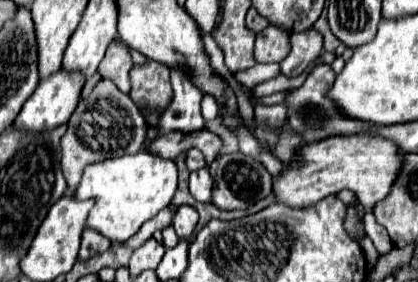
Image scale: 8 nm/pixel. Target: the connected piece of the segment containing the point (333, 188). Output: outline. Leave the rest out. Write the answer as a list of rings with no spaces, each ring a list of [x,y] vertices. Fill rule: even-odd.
[[[367,133],[343,135],[343,137],[337,135],[337,137],[329,137],[317,143],[297,147],[291,161],[283,163],[281,175],[273,177],[273,195],[277,203],[303,209],[303,207],[315,205],[327,195],[335,195],[341,189],[351,189],[359,197],[359,203],[366,211],[363,218],[365,232],[373,241],[379,254],[383,255],[393,248],[393,244],[385,228],[377,223],[374,214],[371,213],[375,203],[387,197],[399,167],[401,167],[401,157],[393,141],[383,139],[379,135],[367,135]]]

